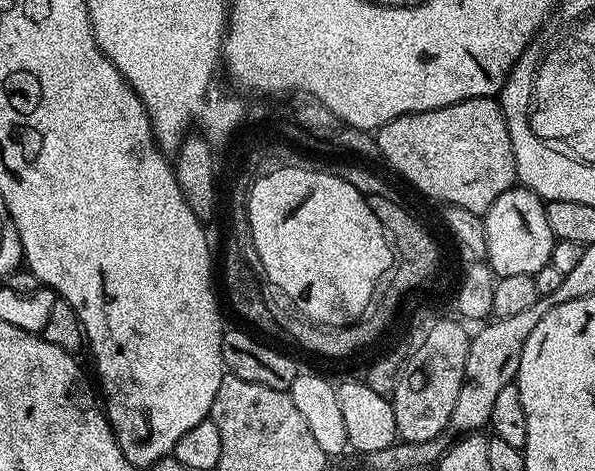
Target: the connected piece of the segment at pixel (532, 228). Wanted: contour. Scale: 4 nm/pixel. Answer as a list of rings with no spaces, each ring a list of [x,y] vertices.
[[[513,186],[505,190],[489,206],[483,216],[487,235],[487,255],[485,260],[496,277],[525,274],[534,276],[541,266],[551,263],[551,251],[556,242],[550,228],[545,201],[529,189]]]

